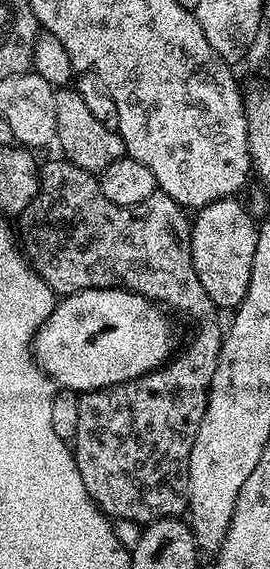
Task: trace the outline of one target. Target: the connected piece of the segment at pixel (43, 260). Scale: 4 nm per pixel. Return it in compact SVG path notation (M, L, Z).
M57 156L54 162L40 167L37 194L29 209L20 214L19 222L19 245L30 266L52 288L54 295L120 288L150 298L170 311L178 310L193 322L201 322L194 328L189 343L182 350L180 347L159 369L107 390L82 393L75 439L79 476L83 476L83 484L87 484L87 492L97 509L110 519L148 524L158 522L160 518L184 515L189 505L191 448L205 415L223 337L223 326L213 319L214 304L207 292L203 292L203 284L199 284L199 276L193 267L193 231L186 207L160 192L134 206L111 204L111 200L103 196L100 181L90 171Z

